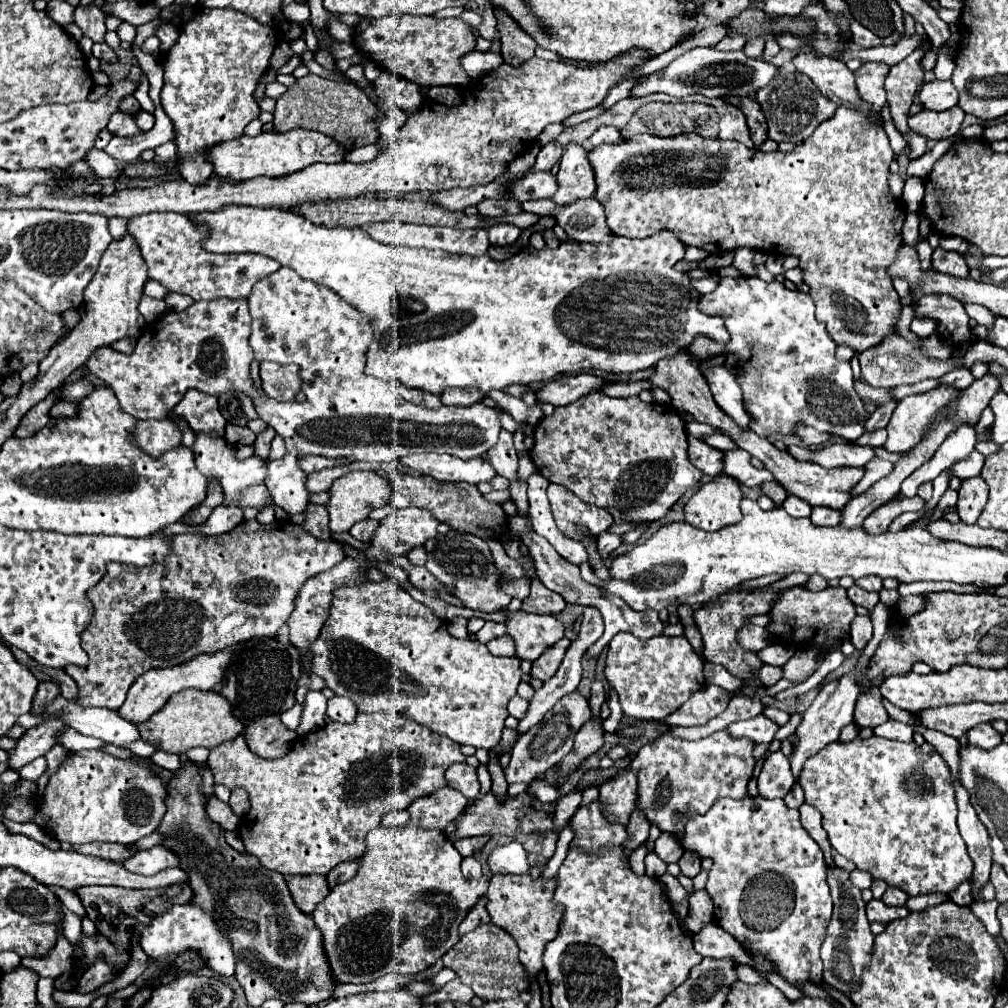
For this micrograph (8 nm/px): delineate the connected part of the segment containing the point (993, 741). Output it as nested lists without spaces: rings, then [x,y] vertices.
[[[990,722],[978,724],[970,729],[966,735],[968,735],[970,745],[982,747],[982,749],[994,749],[996,745],[1002,743],[1002,735],[992,727]]]

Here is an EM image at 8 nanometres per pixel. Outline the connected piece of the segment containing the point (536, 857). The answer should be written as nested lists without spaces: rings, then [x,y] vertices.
[[[490,791],[476,805],[466,807],[462,811],[462,815],[458,817],[458,831],[450,837],[450,841],[478,835],[510,837],[526,849],[532,867],[544,867],[548,859],[556,853],[558,843],[558,829],[554,827],[552,819],[554,819],[554,803],[542,803],[536,797],[530,797],[528,793],[522,793],[518,797],[506,797],[506,801],[500,803],[496,795]]]

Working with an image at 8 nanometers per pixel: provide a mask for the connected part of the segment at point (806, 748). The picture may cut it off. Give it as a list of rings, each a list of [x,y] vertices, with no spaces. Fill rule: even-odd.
[[[844,675],[842,679],[838,681],[830,681],[826,683],[816,701],[802,713],[802,721],[800,725],[796,727],[796,741],[794,741],[794,749],[792,749],[792,755],[788,757],[790,765],[792,765],[792,775],[794,779],[798,781],[800,777],[800,771],[802,771],[802,765],[806,763],[806,759],[810,759],[812,753],[818,753],[820,749],[824,749],[828,743],[834,743],[838,741],[838,735],[840,735],[840,729],[848,723],[854,721],[854,705],[856,705],[856,699],[860,697],[860,687],[856,685],[856,679],[854,675]]]

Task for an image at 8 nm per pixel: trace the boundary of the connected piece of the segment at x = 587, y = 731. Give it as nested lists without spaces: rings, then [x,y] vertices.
[[[588,721],[586,725],[582,725],[582,729],[576,733],[572,751],[562,759],[562,763],[558,767],[560,783],[566,781],[566,777],[578,767],[580,761],[584,761],[586,757],[590,757],[592,753],[596,753],[602,745],[604,745],[604,729],[602,729],[602,723]]]

